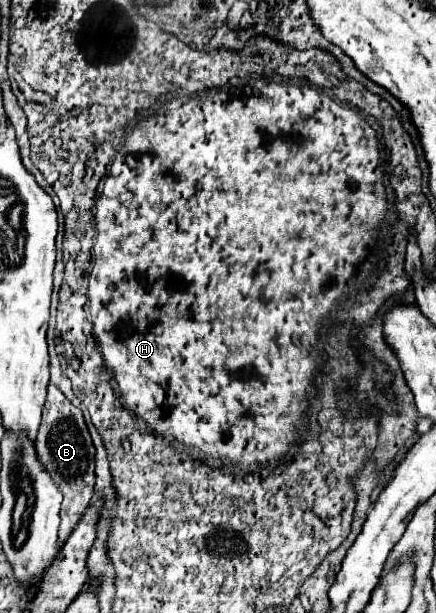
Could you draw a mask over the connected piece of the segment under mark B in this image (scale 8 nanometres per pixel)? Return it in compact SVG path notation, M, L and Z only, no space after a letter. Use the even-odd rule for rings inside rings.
M49 384L47 390L47 402L45 402L45 414L41 420L41 430L35 442L37 460L47 470L51 480L59 486L63 492L63 504L61 504L61 526L59 526L59 542L57 548L67 542L67 538L73 534L75 526L83 518L85 510L91 504L93 490L95 490L95 446L91 442L83 412L75 408L65 394L55 386Z

